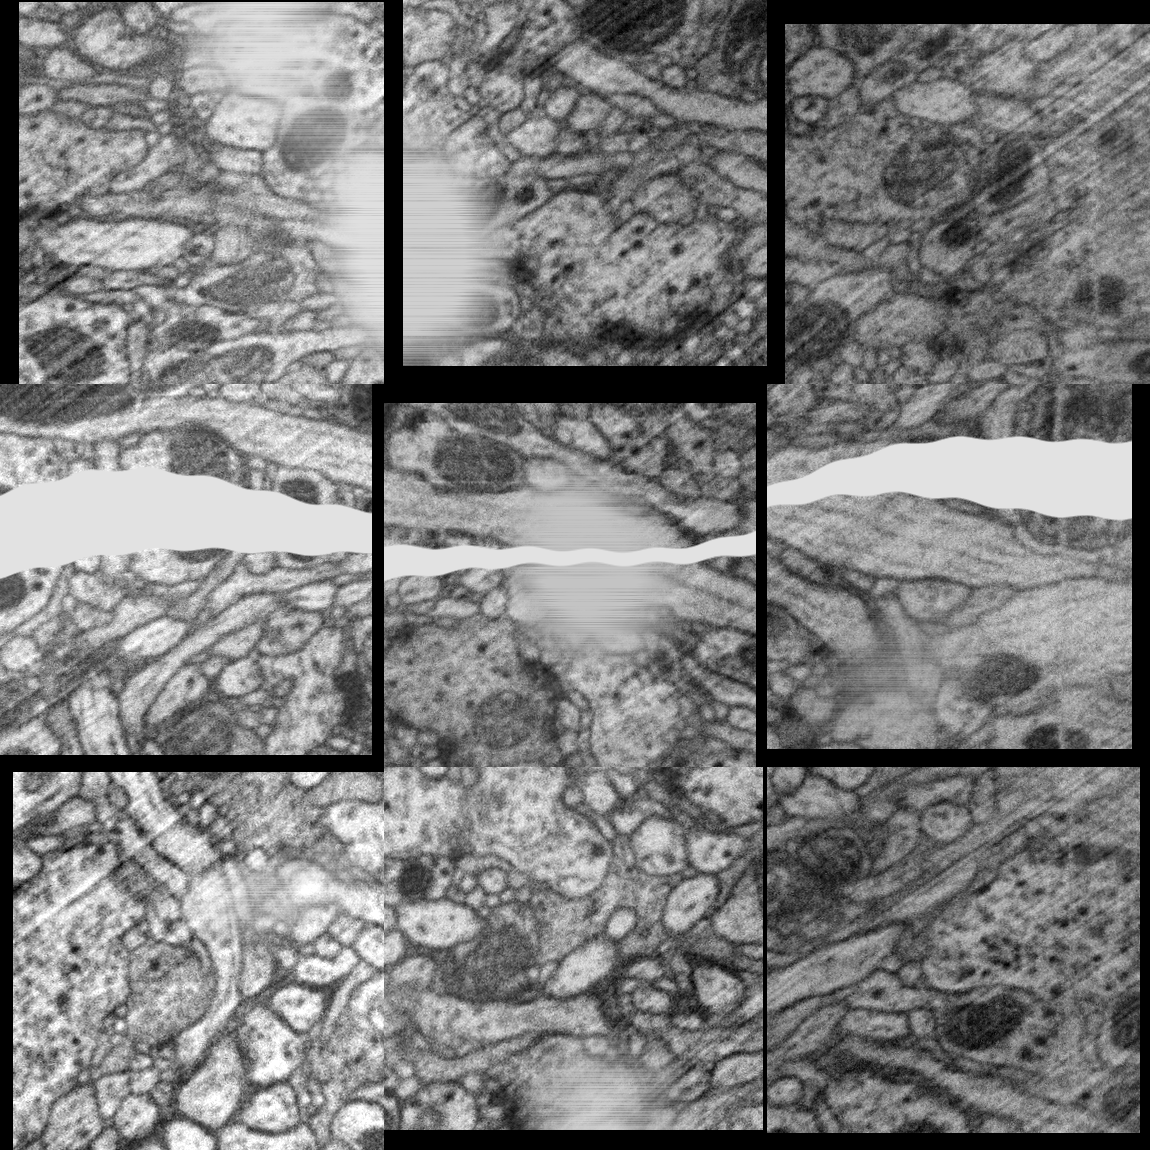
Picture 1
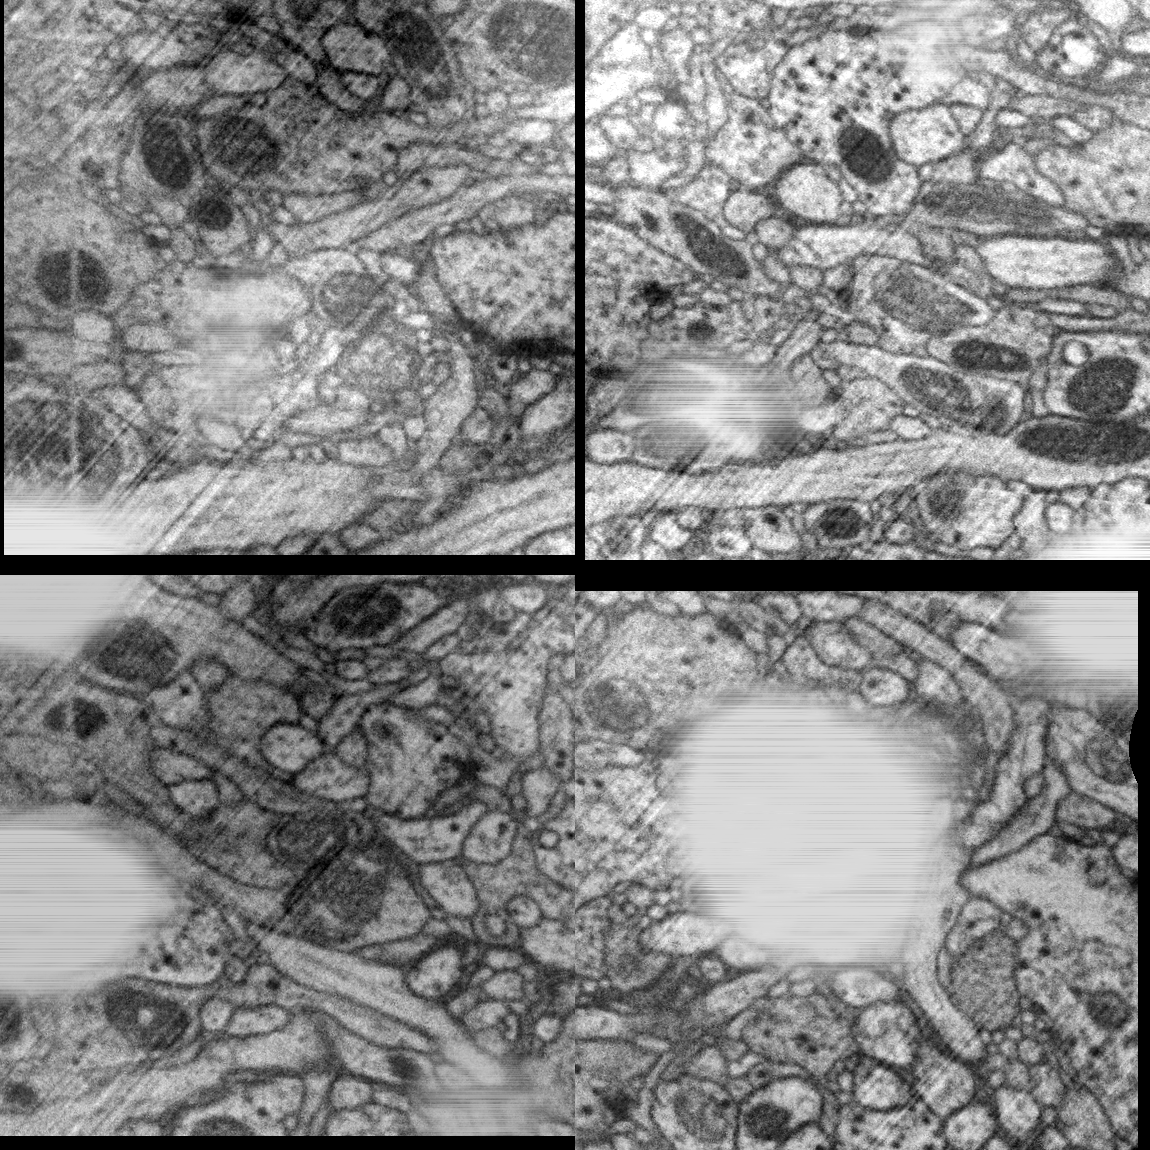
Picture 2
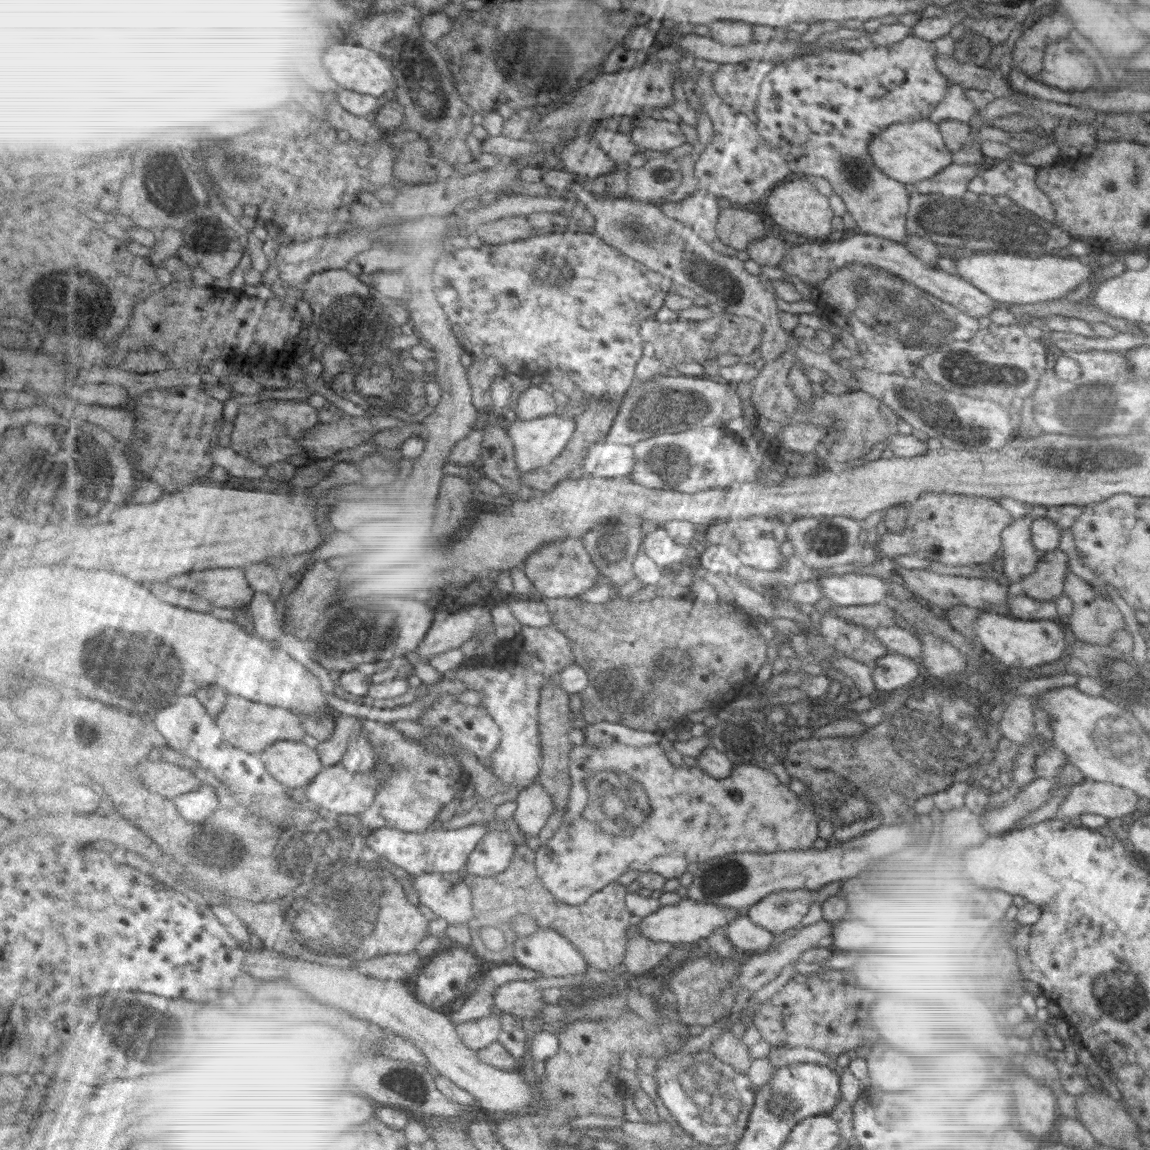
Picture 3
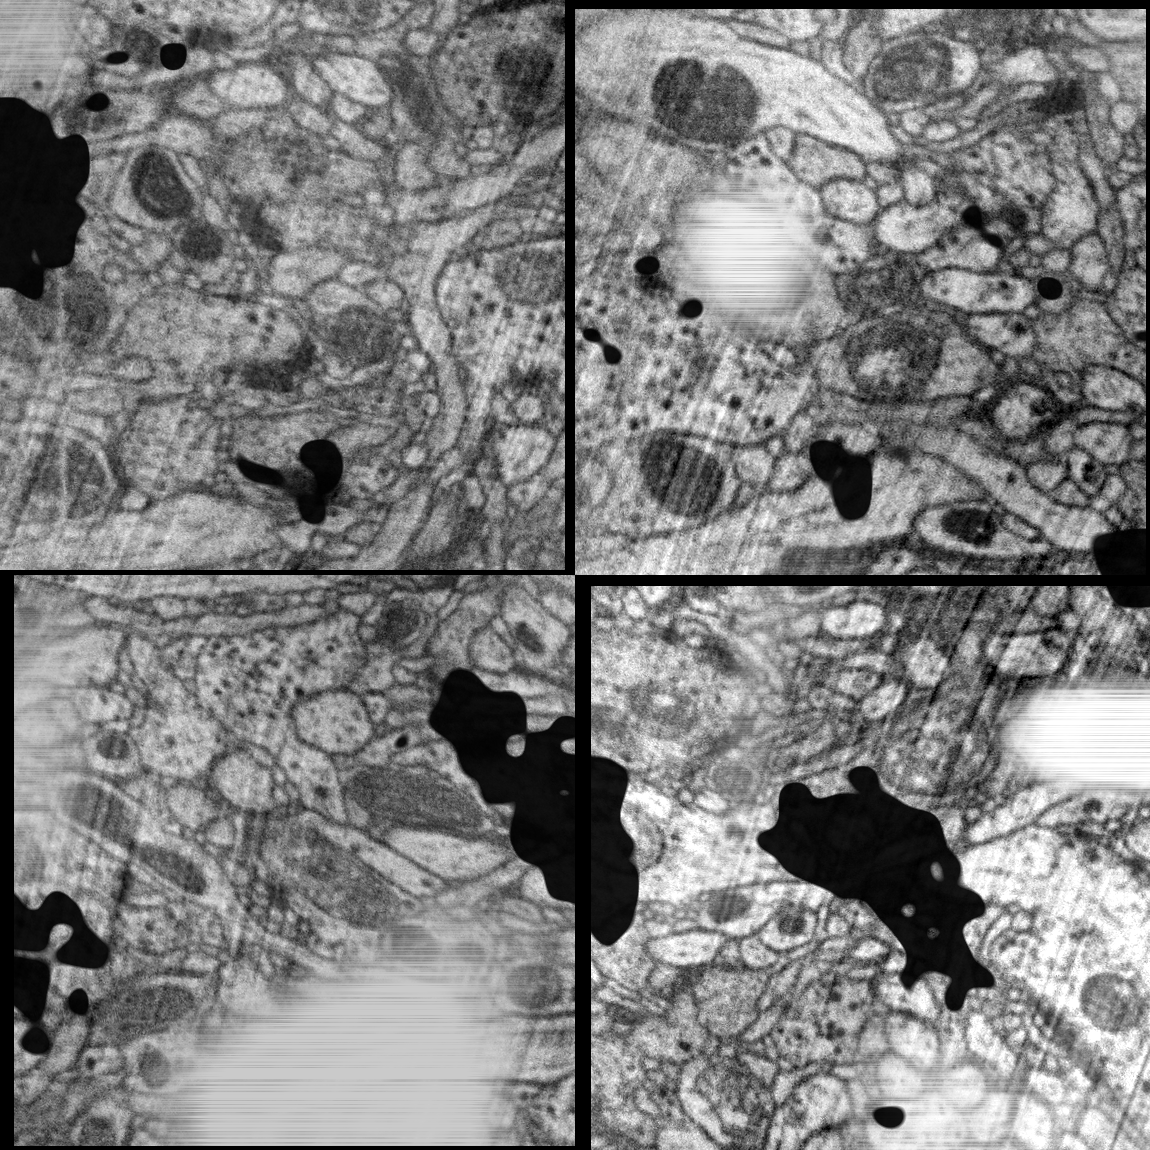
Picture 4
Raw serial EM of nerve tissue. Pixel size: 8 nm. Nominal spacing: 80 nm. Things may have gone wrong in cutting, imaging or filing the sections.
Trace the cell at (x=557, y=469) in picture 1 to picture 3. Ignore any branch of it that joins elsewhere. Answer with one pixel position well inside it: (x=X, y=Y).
(x=606, y=460)

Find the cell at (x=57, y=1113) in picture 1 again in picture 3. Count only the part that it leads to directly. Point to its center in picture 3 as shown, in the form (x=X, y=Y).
(x=1108, y=1121)

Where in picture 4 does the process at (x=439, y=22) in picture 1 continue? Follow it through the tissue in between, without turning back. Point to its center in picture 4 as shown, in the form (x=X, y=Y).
(x=182, y=658)

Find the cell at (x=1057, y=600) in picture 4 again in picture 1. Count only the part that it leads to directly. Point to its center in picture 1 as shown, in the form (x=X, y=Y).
(x=102, y=595)

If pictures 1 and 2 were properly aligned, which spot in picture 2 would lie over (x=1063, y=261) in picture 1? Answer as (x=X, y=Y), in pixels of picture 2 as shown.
(x=106, y=242)

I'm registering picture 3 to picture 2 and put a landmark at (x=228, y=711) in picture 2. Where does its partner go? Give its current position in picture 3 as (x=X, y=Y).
(x=229, y=726)

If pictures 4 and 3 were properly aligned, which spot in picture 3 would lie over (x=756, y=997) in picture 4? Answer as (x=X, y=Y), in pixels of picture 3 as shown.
(x=740, y=981)

